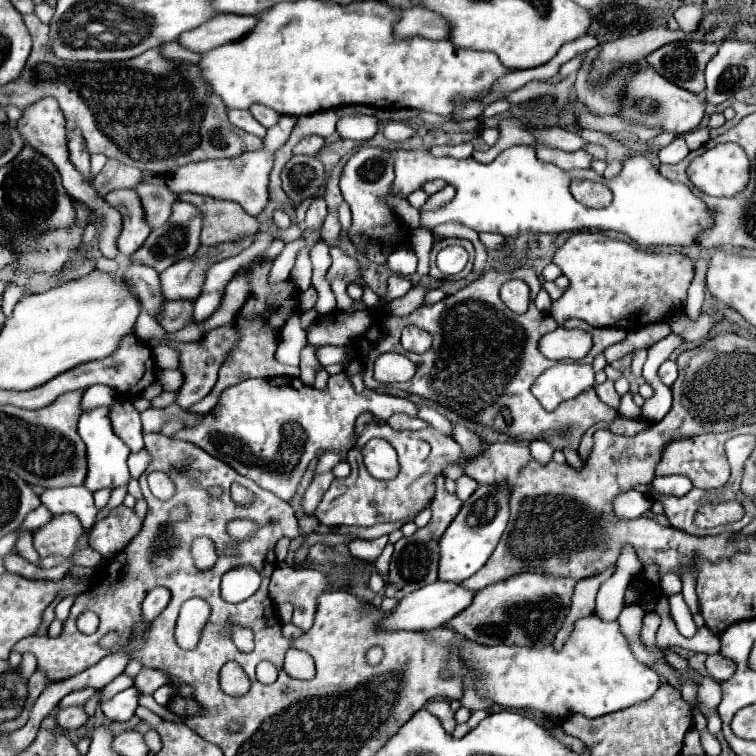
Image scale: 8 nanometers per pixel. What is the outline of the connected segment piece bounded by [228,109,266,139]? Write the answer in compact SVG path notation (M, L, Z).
M232 109L228 111L228 117L230 117L230 123L240 127L242 131L246 133L252 133L252 135L258 135L260 139L264 139L266 135L266 129L250 115L250 111L240 111L240 109Z

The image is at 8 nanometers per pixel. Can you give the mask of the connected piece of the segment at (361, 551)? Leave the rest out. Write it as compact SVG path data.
M382 535L382 537L372 539L372 541L354 539L352 543L348 543L348 549L350 549L350 551L352 551L352 555L354 555L354 557L358 557L358 559L376 561L376 559L378 559L378 555L382 553L386 543L388 543L388 535Z

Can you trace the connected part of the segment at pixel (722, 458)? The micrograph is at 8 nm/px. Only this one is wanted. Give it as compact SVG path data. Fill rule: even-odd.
M734 429L728 433L706 433L692 439L680 439L668 443L656 467L656 475L686 475L690 477L692 485L700 489L718 489L726 485L730 479L730 465L724 453L724 443L738 433L742 433L742 429Z

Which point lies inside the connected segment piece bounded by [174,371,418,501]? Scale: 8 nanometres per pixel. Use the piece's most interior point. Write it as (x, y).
(268, 430)

